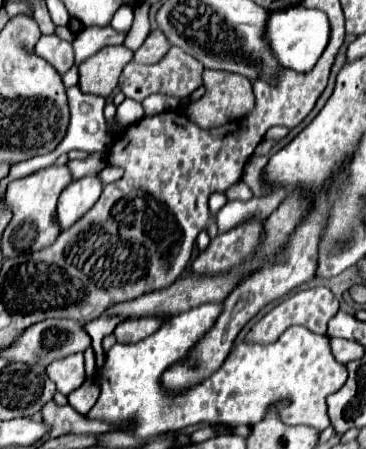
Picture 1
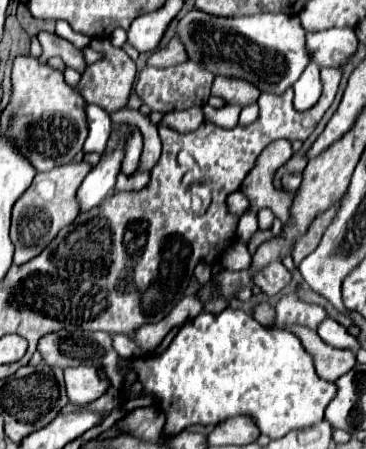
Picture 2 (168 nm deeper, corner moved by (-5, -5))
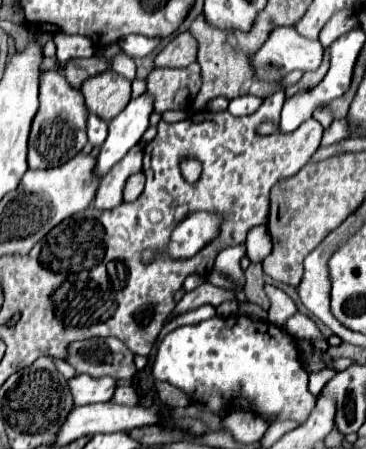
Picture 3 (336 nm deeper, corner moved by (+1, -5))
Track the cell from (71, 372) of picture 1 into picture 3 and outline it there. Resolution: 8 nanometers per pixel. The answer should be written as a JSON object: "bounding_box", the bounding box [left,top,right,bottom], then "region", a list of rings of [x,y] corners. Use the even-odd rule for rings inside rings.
{"bounding_box":[68,375,118,405],"region":[[[76,375],[74,379],[68,381],[76,405],[110,401],[114,397],[116,383],[118,381],[112,377],[88,377],[88,375]]]}

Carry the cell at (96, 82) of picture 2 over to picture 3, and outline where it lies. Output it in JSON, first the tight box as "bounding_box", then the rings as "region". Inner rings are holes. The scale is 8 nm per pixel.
{"bounding_box":[80,69,132,121],"region":[[[112,69],[108,73],[100,73],[100,77],[90,77],[80,91],[86,99],[88,111],[104,121],[114,119],[132,97],[130,81]]]}

